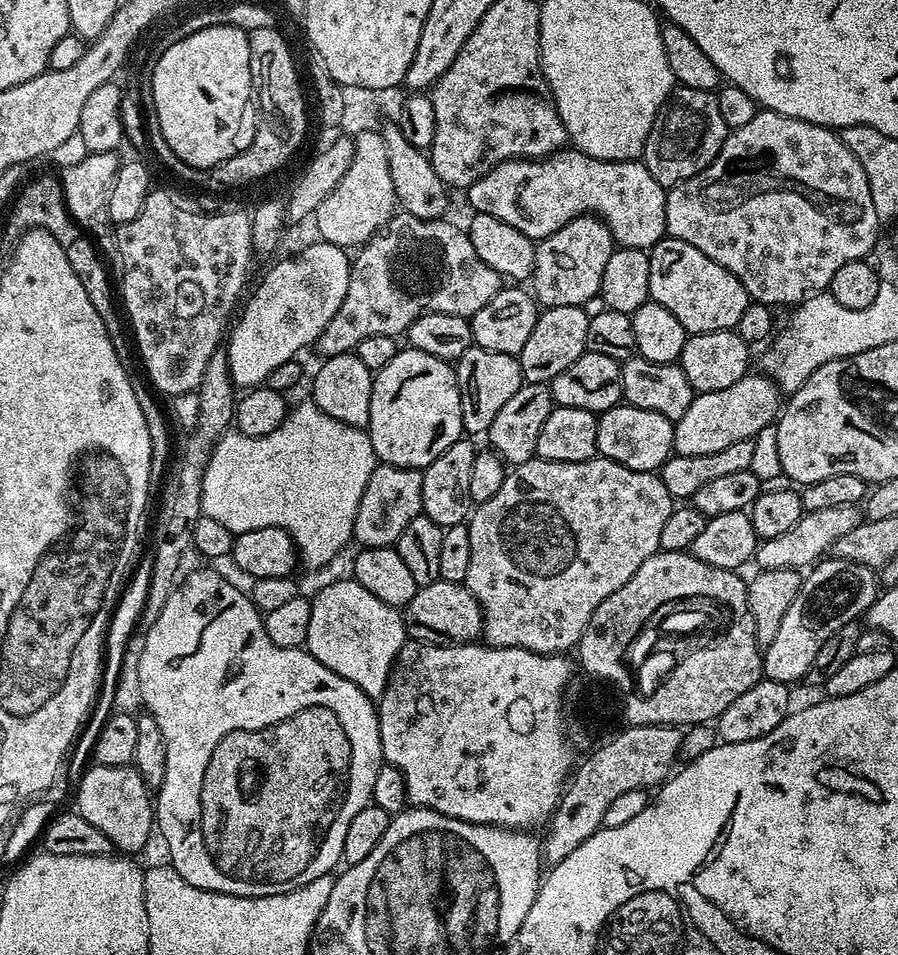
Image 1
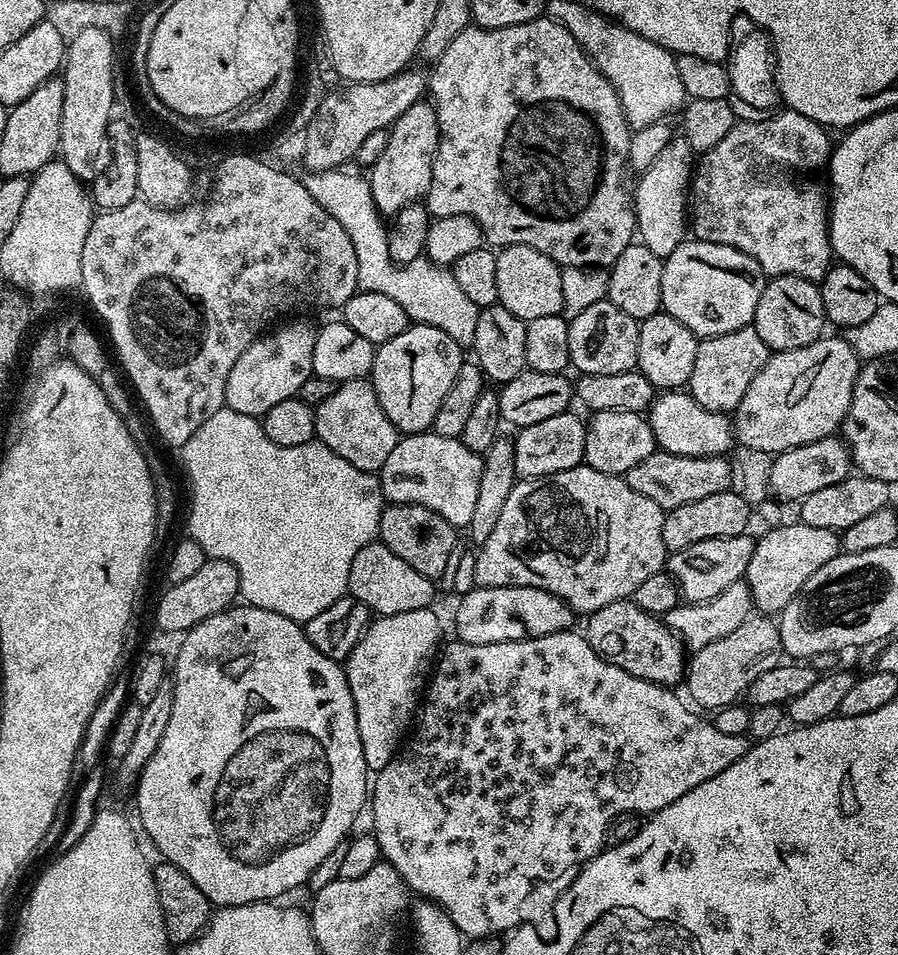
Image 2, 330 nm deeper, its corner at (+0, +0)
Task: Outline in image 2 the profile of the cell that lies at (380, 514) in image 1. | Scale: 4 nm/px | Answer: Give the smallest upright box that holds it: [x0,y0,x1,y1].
[378,430,483,530]

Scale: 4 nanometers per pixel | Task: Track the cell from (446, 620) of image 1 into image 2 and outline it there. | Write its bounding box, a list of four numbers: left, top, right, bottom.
[456,586,574,644]

